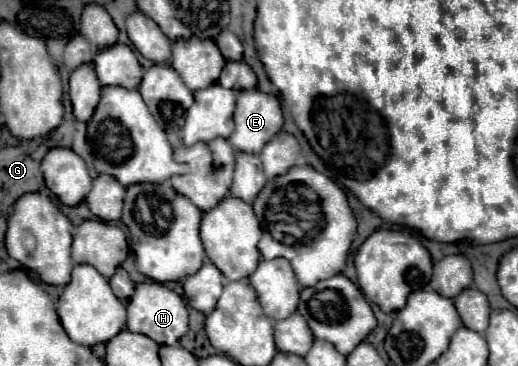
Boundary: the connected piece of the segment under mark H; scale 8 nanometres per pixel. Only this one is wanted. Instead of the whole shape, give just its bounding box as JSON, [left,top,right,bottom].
[127,283,189,345]

